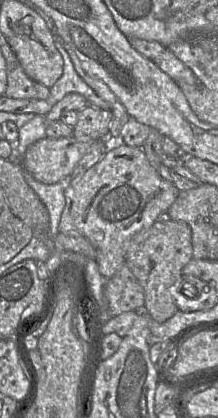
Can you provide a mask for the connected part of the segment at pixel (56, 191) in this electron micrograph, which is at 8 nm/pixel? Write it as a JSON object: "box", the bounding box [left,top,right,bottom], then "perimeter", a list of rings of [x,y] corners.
{"box":[24,172,65,236],"perimeter":[[[25,172],[24,177],[28,185],[38,195],[49,213],[49,235],[54,236],[58,232],[60,216],[65,205],[65,183],[44,184],[35,180],[30,174]]]}

